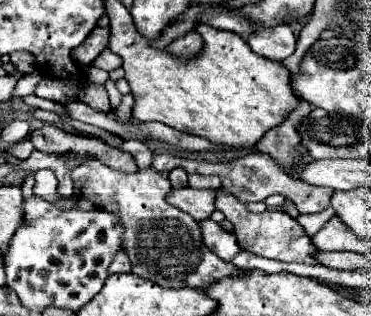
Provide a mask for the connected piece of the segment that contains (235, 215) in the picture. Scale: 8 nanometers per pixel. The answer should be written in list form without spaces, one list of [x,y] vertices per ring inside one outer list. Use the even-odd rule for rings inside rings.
[[[222,191],[216,193],[216,207],[234,225],[234,235],[238,239],[238,245],[244,251],[250,251],[250,253],[256,253],[256,255],[268,257],[268,259],[278,259],[278,261],[296,261],[296,263],[316,265],[316,261],[314,261],[314,255],[318,253],[316,245],[306,235],[306,231],[298,225],[298,221],[292,219],[288,213],[284,213],[284,211],[250,213],[234,195],[226,195]]]

